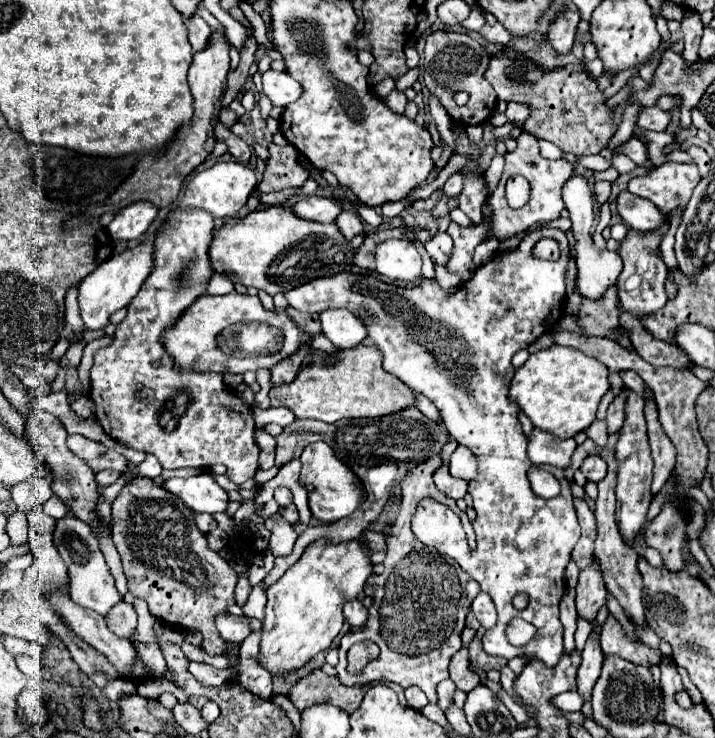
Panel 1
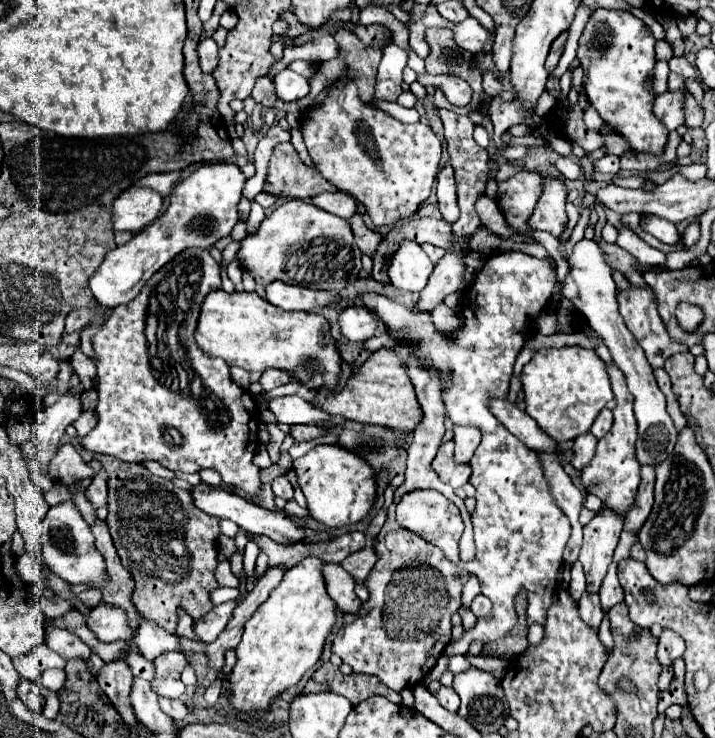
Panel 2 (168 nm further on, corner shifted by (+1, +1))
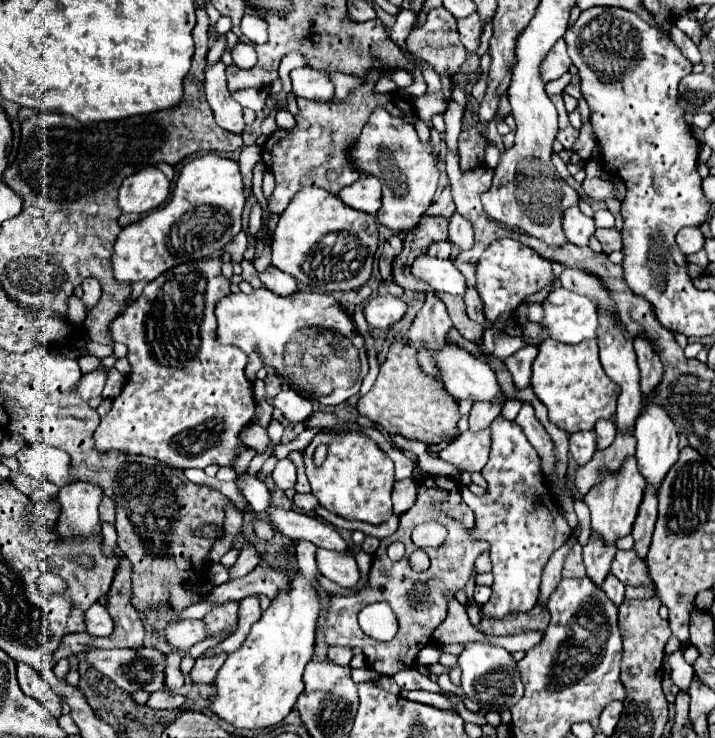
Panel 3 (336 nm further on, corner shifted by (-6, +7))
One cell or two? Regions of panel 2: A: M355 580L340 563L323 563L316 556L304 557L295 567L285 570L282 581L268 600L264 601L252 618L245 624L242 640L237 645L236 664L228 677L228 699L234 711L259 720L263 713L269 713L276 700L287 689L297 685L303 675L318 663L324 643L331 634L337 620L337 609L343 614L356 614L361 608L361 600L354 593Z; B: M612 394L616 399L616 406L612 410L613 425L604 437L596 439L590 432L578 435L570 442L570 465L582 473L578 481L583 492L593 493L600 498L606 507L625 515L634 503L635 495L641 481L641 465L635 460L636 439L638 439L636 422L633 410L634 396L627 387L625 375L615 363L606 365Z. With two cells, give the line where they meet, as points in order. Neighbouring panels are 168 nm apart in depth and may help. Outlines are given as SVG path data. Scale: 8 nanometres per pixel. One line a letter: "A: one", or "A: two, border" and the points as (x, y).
A: two, border (324, 563), (320, 570), (325, 590), (337, 608)
B: two, border (599, 439), (593, 456), (579, 470)

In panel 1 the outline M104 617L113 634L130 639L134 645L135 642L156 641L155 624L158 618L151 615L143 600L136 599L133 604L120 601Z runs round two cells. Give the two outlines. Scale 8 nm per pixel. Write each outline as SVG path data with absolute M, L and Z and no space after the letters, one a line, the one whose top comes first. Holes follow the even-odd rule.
M136 599L133 603L133 607L137 612L138 623L130 637L131 643L135 645L135 642L142 643L154 643L156 641L156 632L155 632L155 624L158 621L158 618L151 615L151 612L148 610L148 606L144 603L143 600Z
M124 601L115 604L104 617L111 632L121 638L130 639L138 623L137 612L133 604Z

